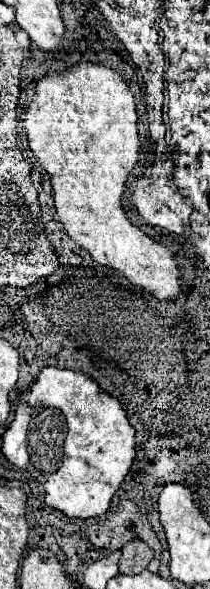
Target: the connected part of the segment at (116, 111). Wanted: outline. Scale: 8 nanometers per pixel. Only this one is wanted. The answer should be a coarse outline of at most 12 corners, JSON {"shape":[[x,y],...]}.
{"shape":[[79,63],[37,81],[33,155],[63,235],[179,299],[173,253],[123,209],[139,161],[123,77]]}

